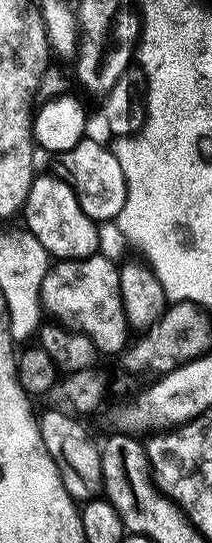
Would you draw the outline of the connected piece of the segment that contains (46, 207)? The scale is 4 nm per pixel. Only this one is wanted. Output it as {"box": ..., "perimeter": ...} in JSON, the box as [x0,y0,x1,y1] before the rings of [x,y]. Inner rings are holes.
{"box":[24,174,99,261],"perimeter":[[[35,174],[24,208],[25,230],[40,241],[50,257],[58,261],[86,259],[90,255],[99,254],[99,224],[89,219],[84,209],[80,209],[80,201],[74,190],[66,184],[65,179],[54,175]]]}

